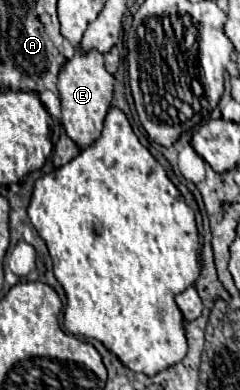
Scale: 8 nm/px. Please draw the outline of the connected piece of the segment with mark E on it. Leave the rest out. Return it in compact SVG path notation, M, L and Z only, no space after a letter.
M77 49L75 57L63 65L57 89L61 95L61 123L65 133L79 149L83 149L83 145L91 145L91 141L97 141L103 131L103 117L107 117L107 109L111 109L113 101L113 75L107 73L103 55L97 51L81 53L81 49Z

